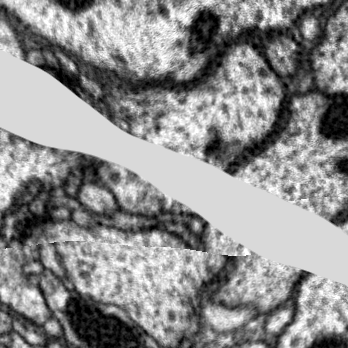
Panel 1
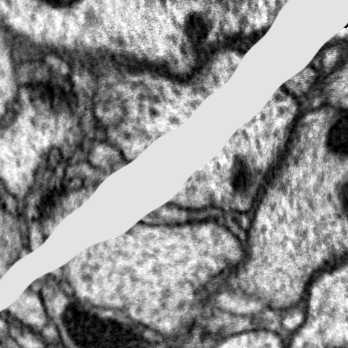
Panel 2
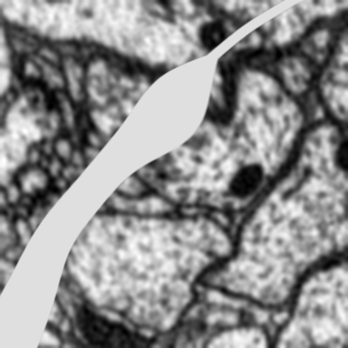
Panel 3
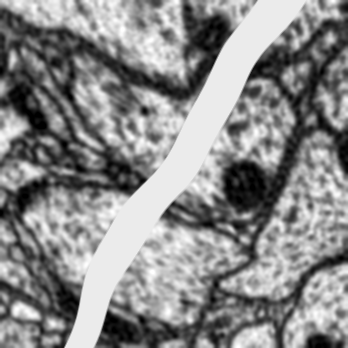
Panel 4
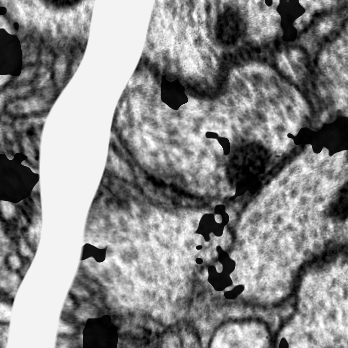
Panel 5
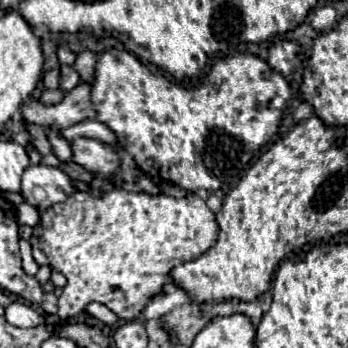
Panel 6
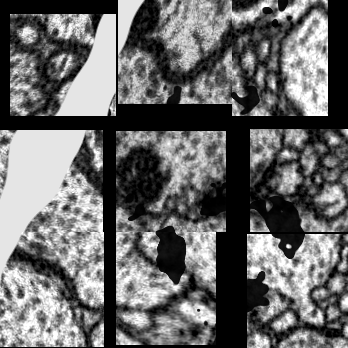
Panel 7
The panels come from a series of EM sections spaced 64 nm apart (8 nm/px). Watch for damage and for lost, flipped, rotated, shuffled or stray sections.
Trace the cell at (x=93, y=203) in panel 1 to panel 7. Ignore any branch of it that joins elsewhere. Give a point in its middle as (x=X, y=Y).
(x=284, y=180)

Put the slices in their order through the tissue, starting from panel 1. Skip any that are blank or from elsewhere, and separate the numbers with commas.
1, 2, 3, 4, 5, 6, 7

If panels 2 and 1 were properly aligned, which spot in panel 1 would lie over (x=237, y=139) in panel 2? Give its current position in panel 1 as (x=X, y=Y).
(x=213, y=110)

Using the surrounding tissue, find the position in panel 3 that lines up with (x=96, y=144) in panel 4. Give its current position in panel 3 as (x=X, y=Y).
(x=94, y=139)

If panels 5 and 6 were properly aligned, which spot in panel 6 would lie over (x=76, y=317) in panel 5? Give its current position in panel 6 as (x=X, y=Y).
(x=43, y=309)

